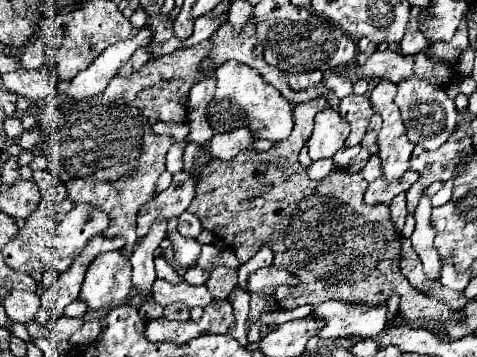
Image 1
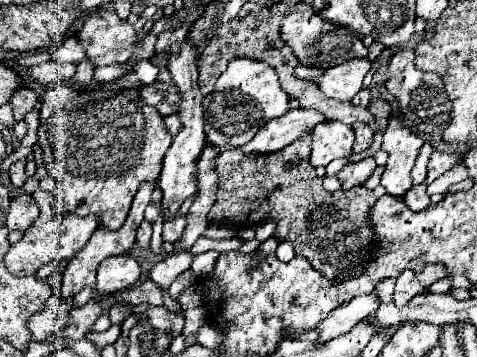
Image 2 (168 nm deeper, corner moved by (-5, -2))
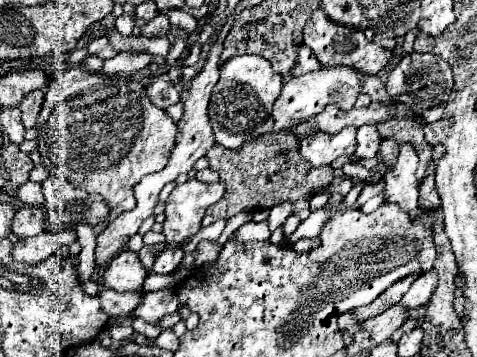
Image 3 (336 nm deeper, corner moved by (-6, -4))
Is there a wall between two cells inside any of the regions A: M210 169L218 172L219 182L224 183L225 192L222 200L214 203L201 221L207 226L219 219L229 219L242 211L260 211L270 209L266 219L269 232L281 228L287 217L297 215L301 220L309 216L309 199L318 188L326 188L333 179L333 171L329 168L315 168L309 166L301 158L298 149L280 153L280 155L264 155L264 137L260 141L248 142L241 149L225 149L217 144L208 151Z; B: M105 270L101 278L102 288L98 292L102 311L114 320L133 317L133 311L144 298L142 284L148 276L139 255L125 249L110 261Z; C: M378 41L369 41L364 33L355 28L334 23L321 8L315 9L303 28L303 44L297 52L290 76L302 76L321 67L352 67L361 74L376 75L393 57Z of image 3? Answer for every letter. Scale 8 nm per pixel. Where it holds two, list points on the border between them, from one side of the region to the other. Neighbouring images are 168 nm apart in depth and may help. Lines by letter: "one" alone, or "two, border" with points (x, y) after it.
A: two, border (269, 208), (280, 202), (287, 201), (292, 205), (293, 212)
B: two, border (102, 287), (111, 288), (118, 292), (141, 290)
C: two, border (303, 43), (312, 52), (321, 66)

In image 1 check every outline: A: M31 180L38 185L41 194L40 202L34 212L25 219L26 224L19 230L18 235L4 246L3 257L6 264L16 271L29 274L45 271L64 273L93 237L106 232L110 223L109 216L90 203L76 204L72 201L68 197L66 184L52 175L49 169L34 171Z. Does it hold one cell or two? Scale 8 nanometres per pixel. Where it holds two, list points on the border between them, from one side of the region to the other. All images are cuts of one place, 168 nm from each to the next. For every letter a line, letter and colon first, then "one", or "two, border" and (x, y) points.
A: one

